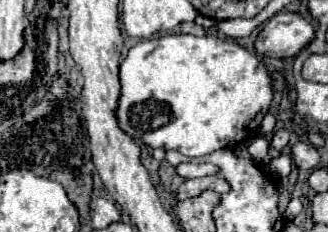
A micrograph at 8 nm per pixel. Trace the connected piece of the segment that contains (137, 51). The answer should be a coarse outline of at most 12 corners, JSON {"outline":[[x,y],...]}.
{"outline":[[141,41],[121,129],[205,157],[259,131],[273,77],[233,41]]}

